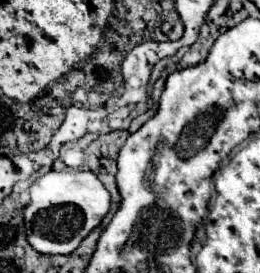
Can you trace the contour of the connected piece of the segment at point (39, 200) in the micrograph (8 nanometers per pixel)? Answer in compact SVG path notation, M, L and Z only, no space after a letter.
M61 170L47 172L37 178L31 188L31 200L23 210L27 242L41 254L71 254L79 242L105 218L109 212L109 192L93 172Z

